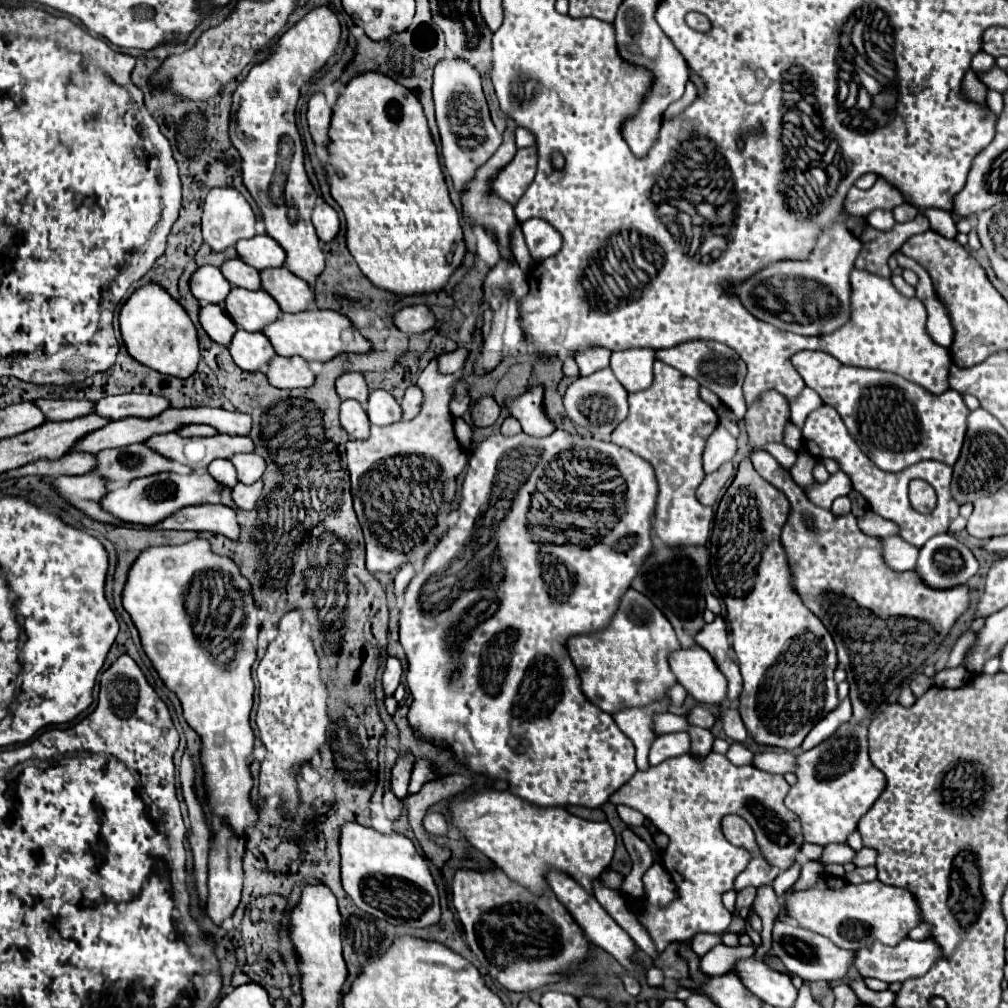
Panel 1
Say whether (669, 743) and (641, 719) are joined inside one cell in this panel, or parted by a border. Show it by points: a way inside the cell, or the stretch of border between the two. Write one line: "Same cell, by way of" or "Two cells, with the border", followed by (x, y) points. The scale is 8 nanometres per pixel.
Two cells, with the border (651, 766), (650, 761), (648, 760), (649, 751), (657, 736)

